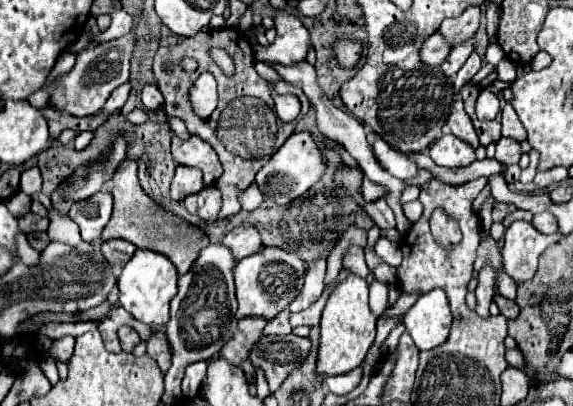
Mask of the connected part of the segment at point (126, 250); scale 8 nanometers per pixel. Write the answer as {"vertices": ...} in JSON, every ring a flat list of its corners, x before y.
{"vertices":[[107,239,101,243,101,251,105,255,105,259,115,265,115,263,127,263,133,253,135,253,135,245,125,241,125,239]]}

